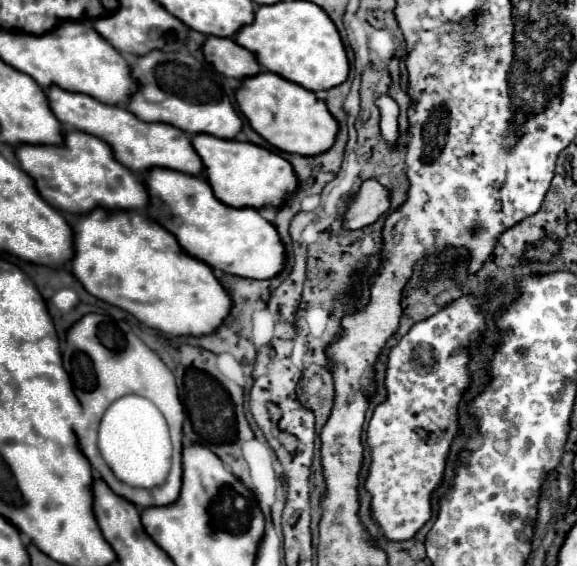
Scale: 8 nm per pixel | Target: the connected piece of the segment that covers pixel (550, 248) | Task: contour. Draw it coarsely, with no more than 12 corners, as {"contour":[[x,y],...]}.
{"contour":[[546,239],[522,261],[548,261],[558,253],[558,241]]}

